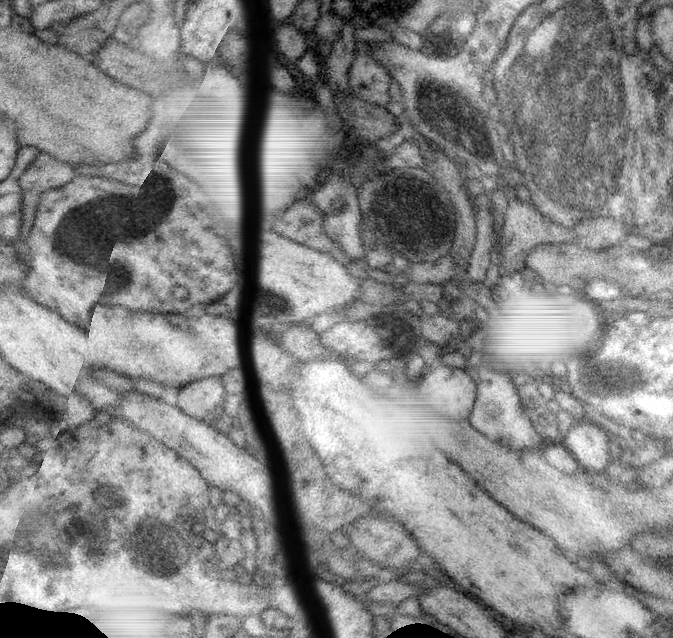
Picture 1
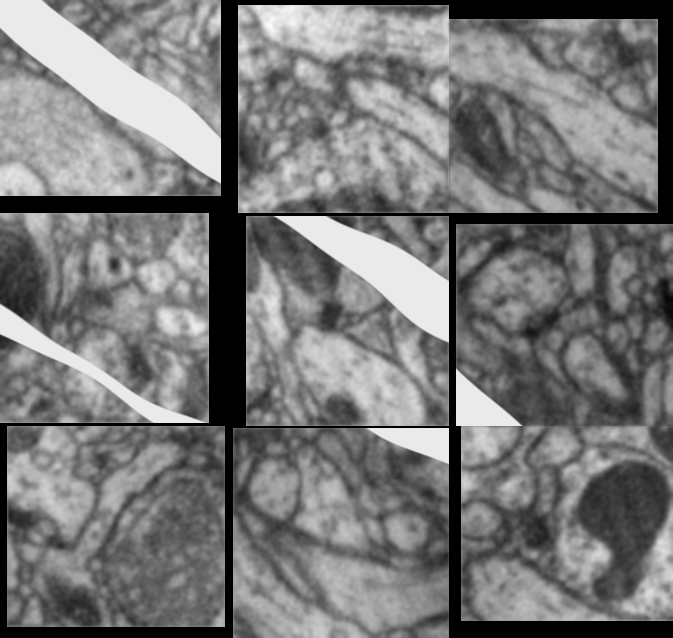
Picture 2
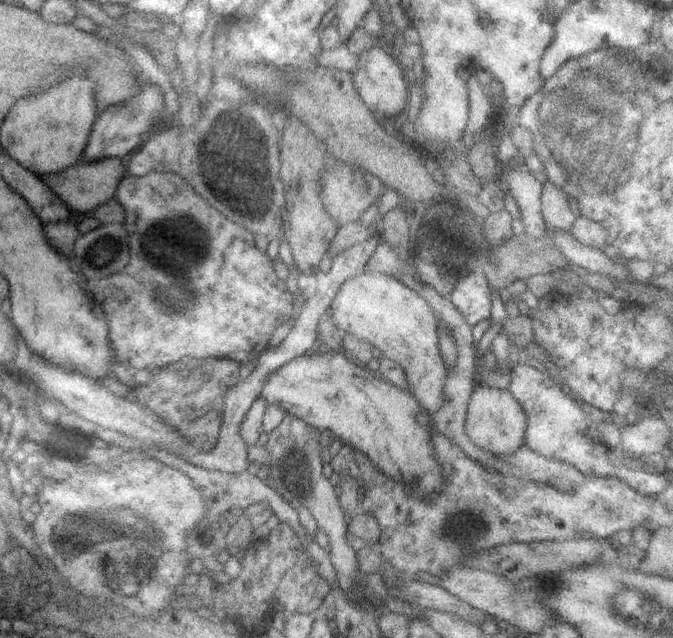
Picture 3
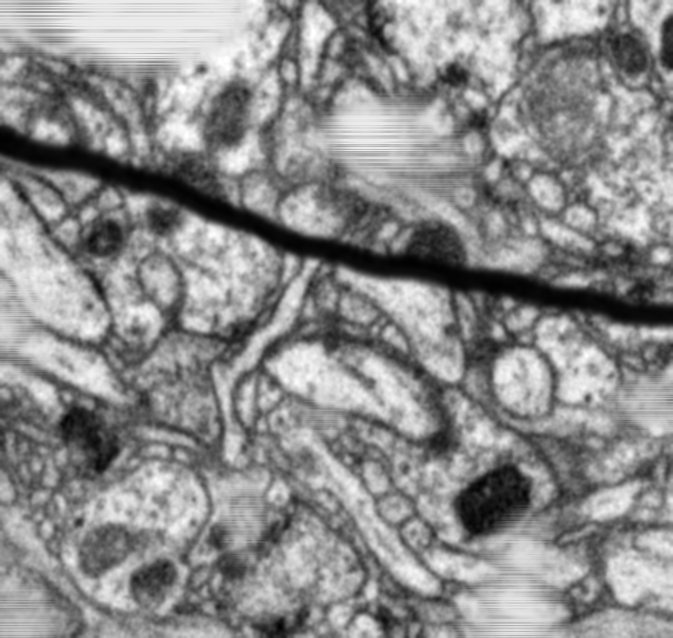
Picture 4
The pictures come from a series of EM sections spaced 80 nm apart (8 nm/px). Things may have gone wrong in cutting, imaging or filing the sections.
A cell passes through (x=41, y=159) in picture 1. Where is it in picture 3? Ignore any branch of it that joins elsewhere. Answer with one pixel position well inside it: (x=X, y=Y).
(x=81, y=187)

